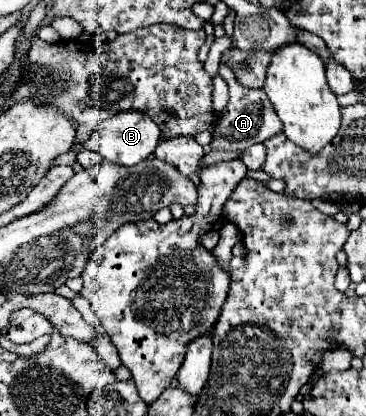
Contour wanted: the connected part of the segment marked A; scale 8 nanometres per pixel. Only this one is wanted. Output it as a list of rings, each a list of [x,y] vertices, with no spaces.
[[[227,63],[219,65],[219,73],[229,85],[229,103],[227,103],[227,107],[223,111],[221,123],[217,125],[217,129],[213,133],[213,141],[211,141],[213,151],[247,149],[247,147],[251,147],[255,143],[261,143],[261,141],[269,139],[271,135],[277,135],[277,133],[283,131],[283,123],[279,123],[279,117],[275,115],[275,109],[271,107],[271,101],[267,99],[263,89],[243,87],[235,79],[235,75],[231,73],[231,67],[227,67]]]

